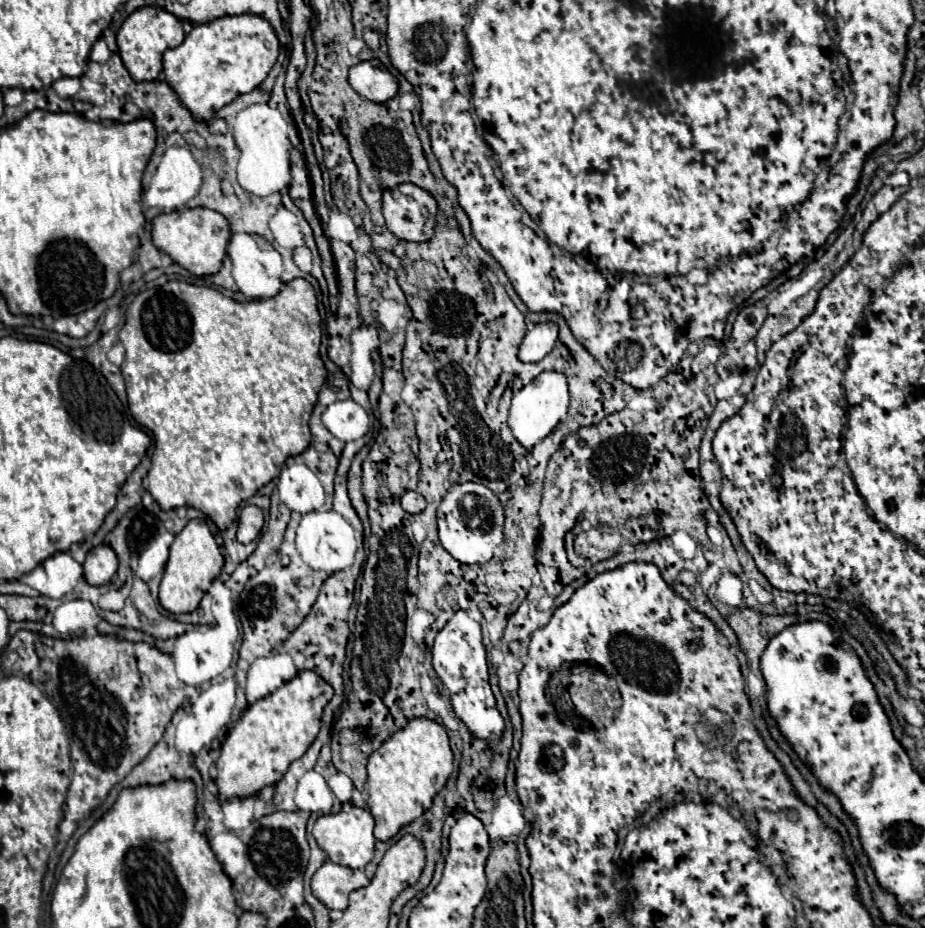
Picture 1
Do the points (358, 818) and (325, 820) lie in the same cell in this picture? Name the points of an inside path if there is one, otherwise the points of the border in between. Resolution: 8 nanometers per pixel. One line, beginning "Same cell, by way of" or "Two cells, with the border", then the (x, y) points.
Same cell, by way of (346, 830)

